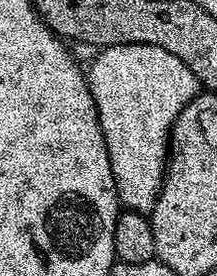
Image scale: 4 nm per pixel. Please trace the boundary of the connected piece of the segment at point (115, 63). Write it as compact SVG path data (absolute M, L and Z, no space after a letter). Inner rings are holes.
M121 44L105 46L86 67L87 84L99 113L101 132L105 136L105 148L109 152L109 164L113 168L113 180L117 188L120 207L150 215L155 207L159 189L163 187L163 175L167 172L171 126L177 116L200 93L199 82L189 68L173 52L149 44Z

